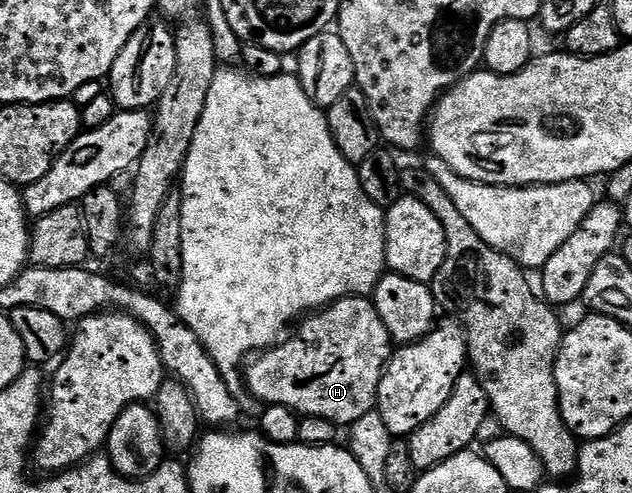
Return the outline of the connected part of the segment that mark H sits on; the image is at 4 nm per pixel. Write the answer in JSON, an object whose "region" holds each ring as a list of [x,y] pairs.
{"region":[[[366,297],[337,299],[329,307],[307,314],[297,327],[294,336],[261,352],[245,368],[246,390],[259,404],[287,407],[299,417],[324,417],[339,425],[360,421],[375,410],[392,340],[373,302]]]}

